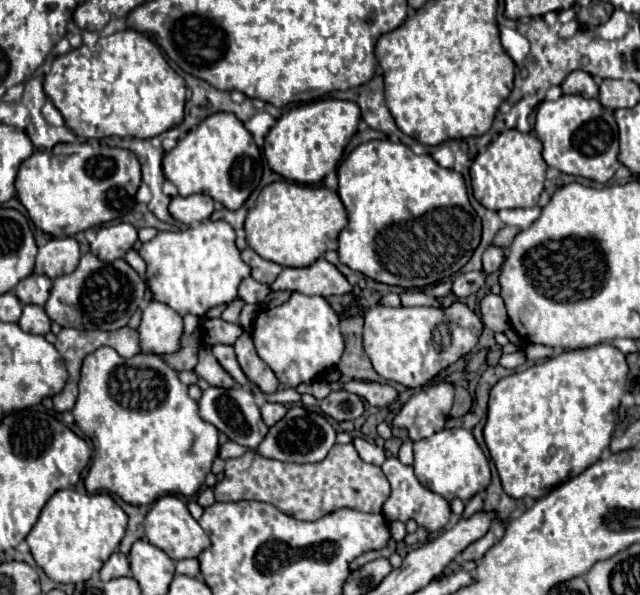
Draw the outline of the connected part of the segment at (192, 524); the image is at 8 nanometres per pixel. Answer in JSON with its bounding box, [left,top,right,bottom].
[145,494,211,562]

